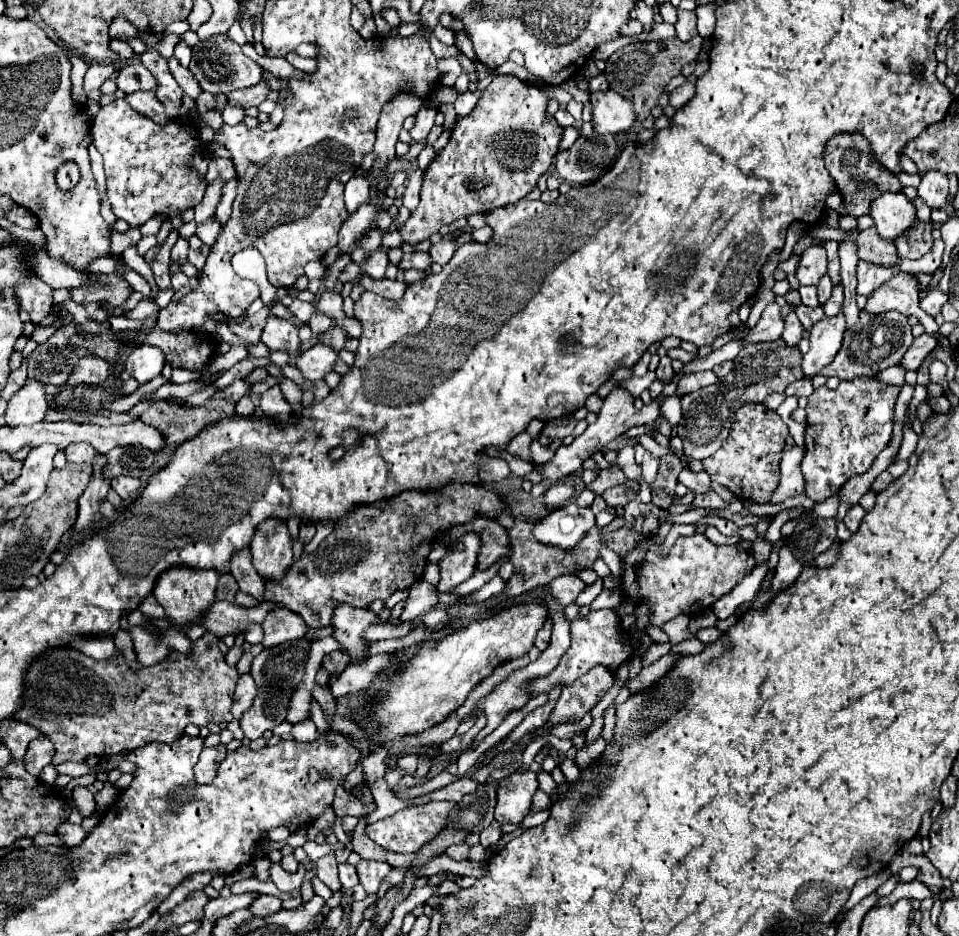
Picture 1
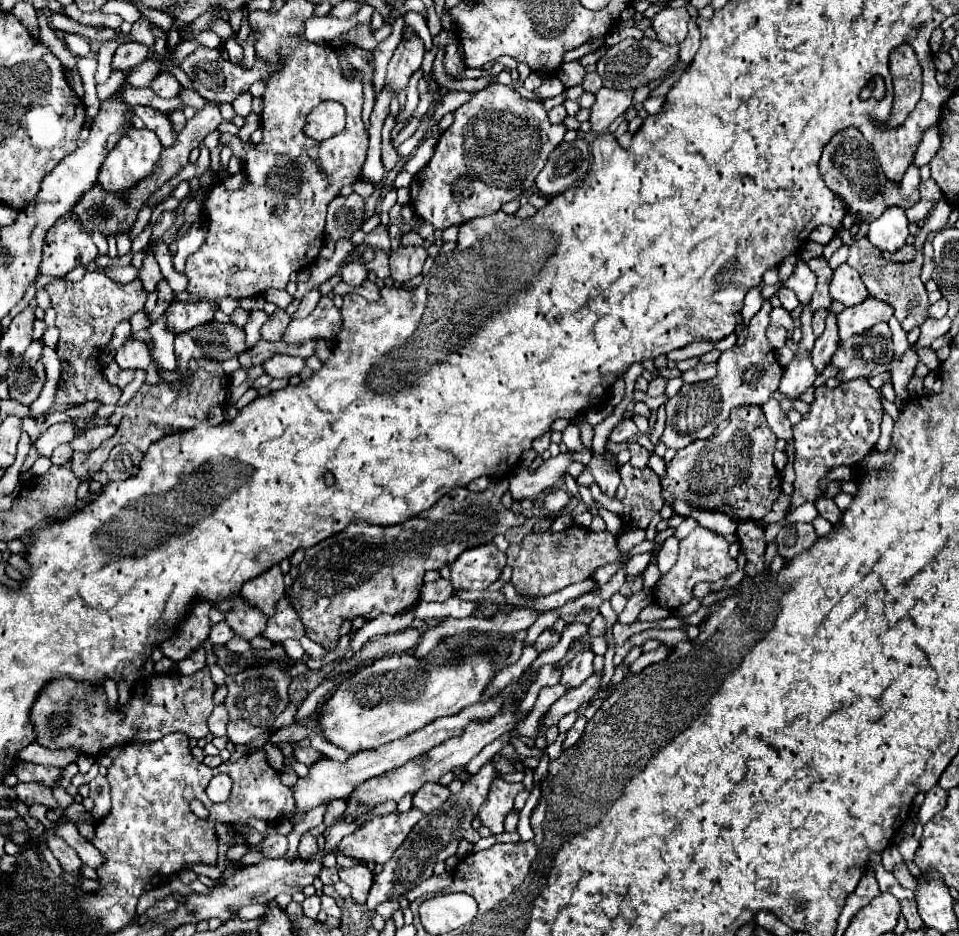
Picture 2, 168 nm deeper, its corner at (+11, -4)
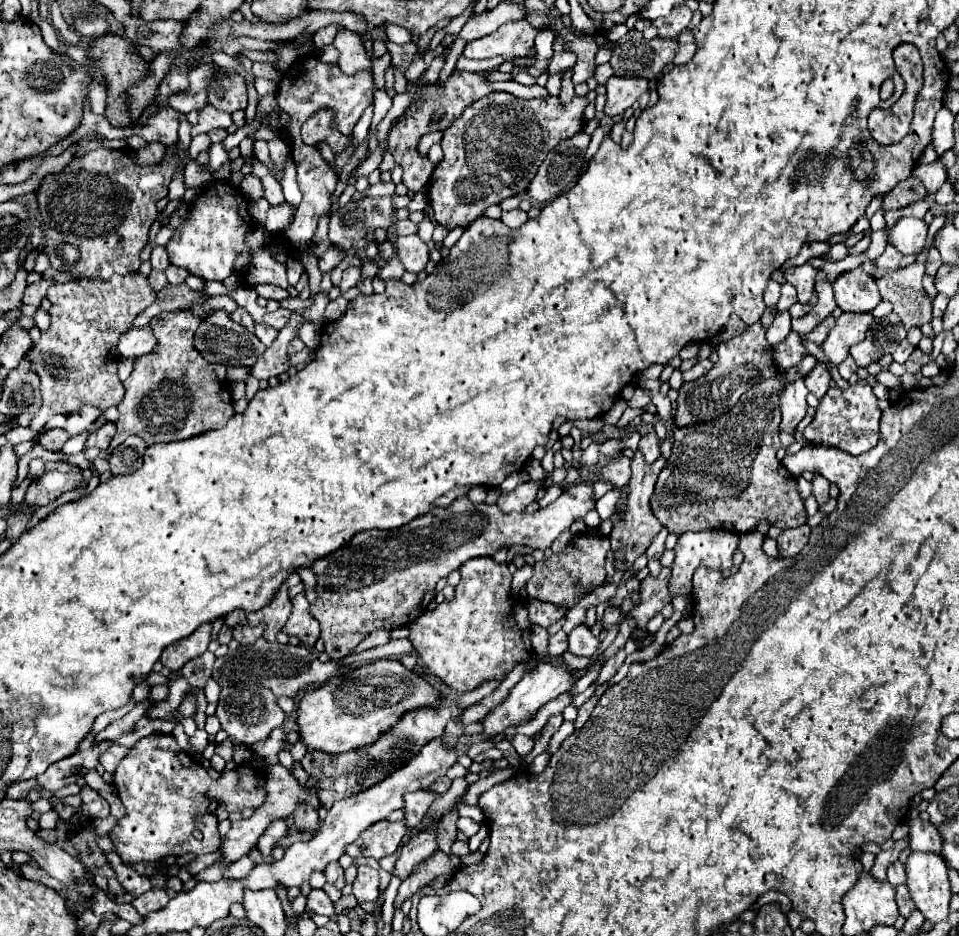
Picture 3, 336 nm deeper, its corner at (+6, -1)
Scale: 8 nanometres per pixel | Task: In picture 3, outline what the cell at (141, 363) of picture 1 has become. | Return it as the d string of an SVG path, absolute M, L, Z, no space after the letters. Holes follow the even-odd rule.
M149 326L145 328L131 328L129 332L121 334L117 350L123 358L139 358L145 356L149 352L153 352L155 348L155 336L153 330Z

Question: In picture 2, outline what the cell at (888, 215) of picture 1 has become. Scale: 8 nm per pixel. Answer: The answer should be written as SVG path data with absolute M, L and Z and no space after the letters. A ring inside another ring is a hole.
M886 209L878 221L870 223L870 233L868 239L874 247L880 251L898 251L904 243L906 237L910 235L908 231L908 219L902 209Z

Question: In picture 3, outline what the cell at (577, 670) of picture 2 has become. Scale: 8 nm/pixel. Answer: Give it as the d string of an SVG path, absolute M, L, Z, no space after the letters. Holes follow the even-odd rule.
M585 624L577 626L577 628L569 634L569 652L571 652L571 654L591 658L591 656L597 652L597 648L599 648L599 638L593 636Z

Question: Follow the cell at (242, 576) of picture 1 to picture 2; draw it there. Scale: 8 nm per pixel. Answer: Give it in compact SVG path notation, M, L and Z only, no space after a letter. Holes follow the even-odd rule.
M234 597L234 609L226 613L226 623L230 625L230 629L246 641L252 641L254 637L262 635L266 629L266 621L268 617L262 617L258 609L246 609L240 597Z

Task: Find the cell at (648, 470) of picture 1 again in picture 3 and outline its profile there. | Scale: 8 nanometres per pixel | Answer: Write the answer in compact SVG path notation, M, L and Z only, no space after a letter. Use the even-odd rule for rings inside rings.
M655 432L645 434L645 436L641 438L641 442L639 442L639 452L643 454L643 458L645 458L647 464L649 464L649 462L655 462L655 460L659 458L659 440L657 440Z

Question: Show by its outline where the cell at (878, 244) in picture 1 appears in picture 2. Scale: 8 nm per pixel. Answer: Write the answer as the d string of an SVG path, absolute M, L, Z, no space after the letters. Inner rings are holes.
M858 243L850 247L850 255L846 263L860 273L860 279L872 297L888 303L894 309L894 317L900 321L906 333L912 331L914 327L920 327L928 319L930 301L928 301L924 283L920 281L920 267L923 264L922 251L917 251L914 261L910 263L894 263L894 261L886 261L880 249L866 243Z

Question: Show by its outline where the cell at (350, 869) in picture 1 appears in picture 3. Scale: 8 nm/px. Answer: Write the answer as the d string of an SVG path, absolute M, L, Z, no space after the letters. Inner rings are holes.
M331 862L327 868L325 868L325 876L327 876L327 882L333 884L337 890L343 890L345 886L345 880L343 880L343 868L339 862Z

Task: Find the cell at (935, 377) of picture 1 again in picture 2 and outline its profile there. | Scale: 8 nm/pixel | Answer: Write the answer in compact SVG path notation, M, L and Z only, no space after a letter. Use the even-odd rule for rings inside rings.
M930 347L918 349L918 357L920 357L920 361L922 361L930 371L936 371L936 369L938 369L938 365L940 365L940 361L938 361L936 353L934 353Z

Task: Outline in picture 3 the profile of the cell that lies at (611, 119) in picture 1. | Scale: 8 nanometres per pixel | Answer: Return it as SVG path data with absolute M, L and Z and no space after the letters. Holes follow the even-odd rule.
M611 76L607 80L607 104L605 116L621 116L627 108L631 108L641 94L649 90L649 80L645 78L617 78Z

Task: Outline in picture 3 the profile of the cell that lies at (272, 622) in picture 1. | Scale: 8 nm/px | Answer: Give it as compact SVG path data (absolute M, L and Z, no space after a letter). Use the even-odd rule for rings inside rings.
M297 594L293 598L293 612L283 626L283 632L289 636L297 636L305 646L313 646L319 638L319 622L309 612L309 602L305 594Z

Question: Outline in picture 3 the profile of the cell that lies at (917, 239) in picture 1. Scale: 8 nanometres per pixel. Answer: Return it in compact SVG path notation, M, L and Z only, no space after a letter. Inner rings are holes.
M890 244L886 246L881 256L877 258L877 266L887 266L887 268L903 268L903 266L907 266L911 262L915 262L915 256L903 256Z

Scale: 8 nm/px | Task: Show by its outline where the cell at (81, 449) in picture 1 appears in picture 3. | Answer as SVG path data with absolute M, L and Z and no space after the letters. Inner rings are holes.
M55 428L55 430L47 430L47 432L39 438L39 444L41 444L45 450L57 452L57 450L61 450L61 446L63 446L67 440L69 440L67 432Z

